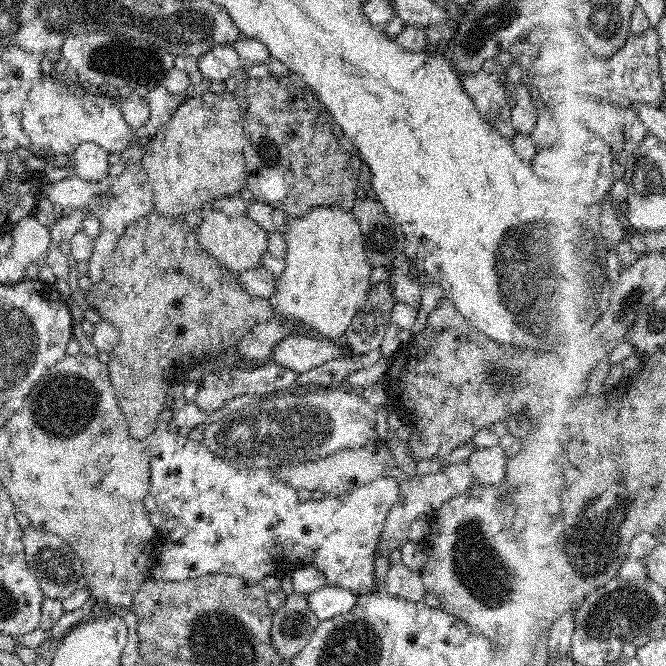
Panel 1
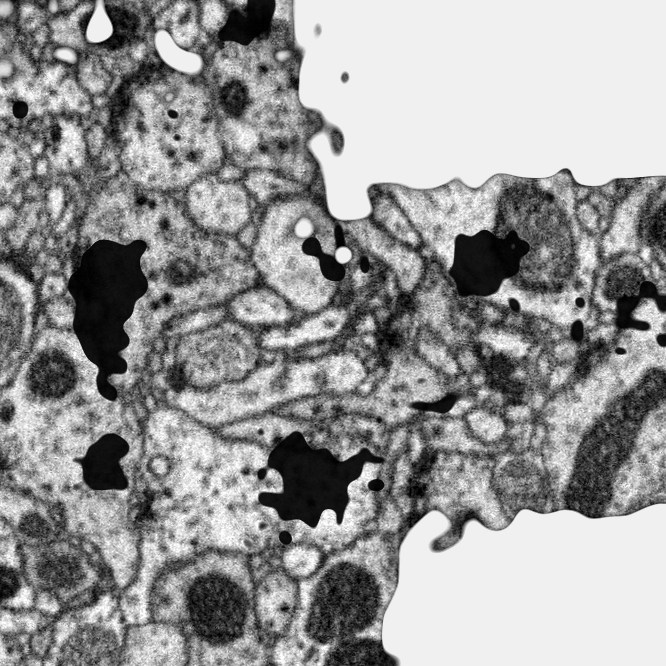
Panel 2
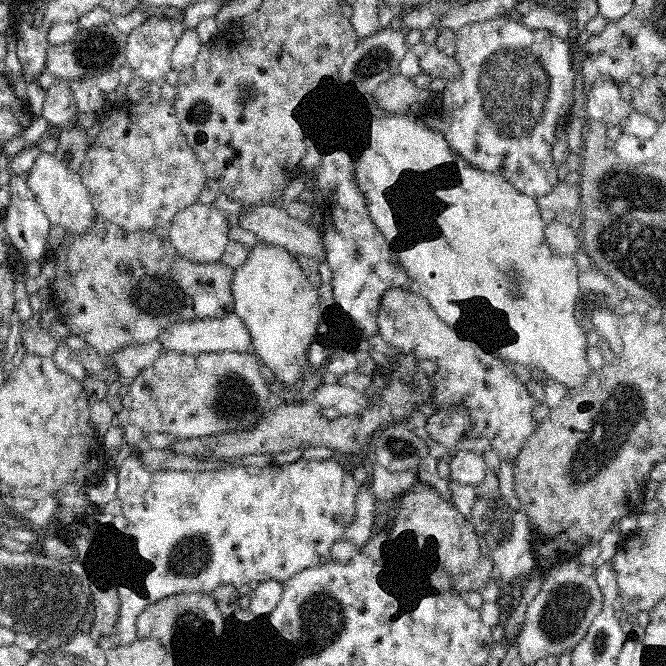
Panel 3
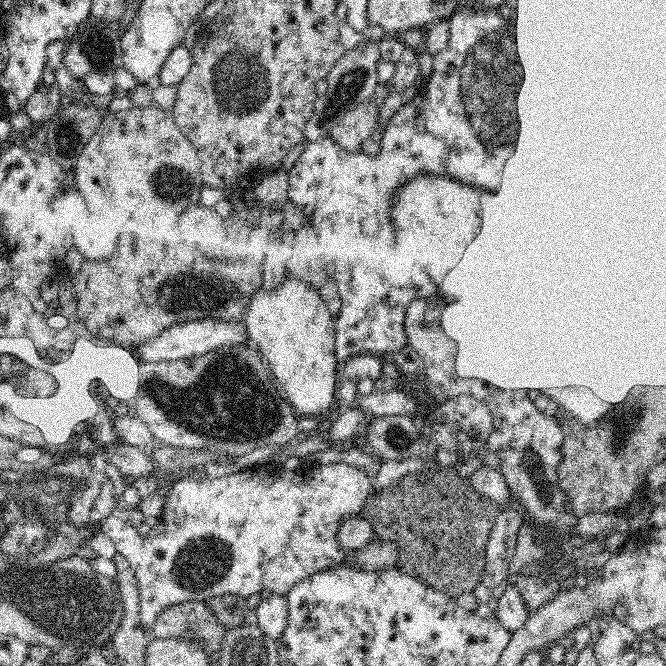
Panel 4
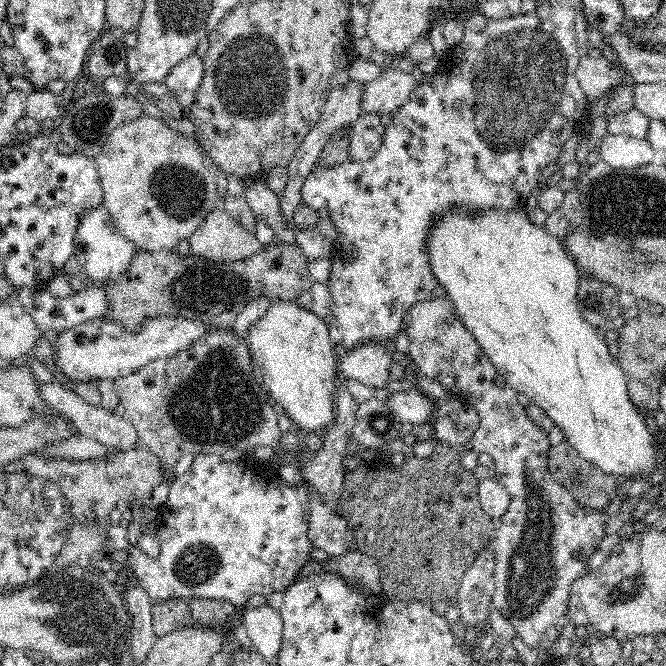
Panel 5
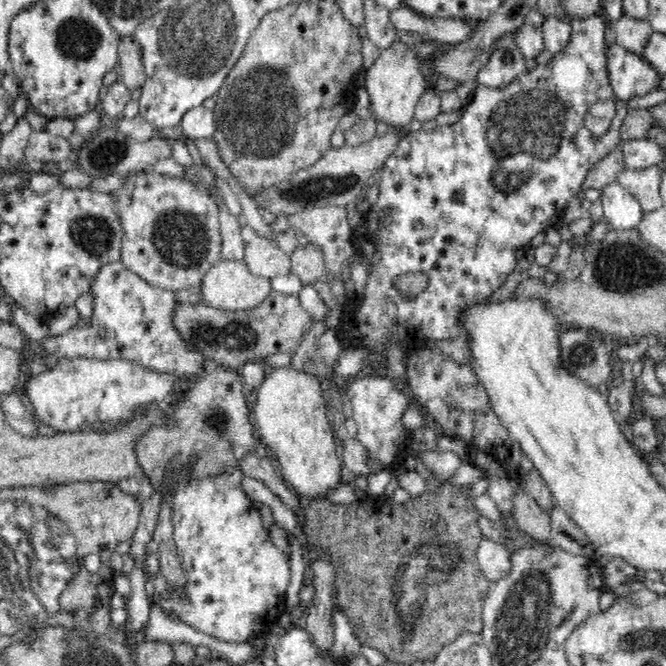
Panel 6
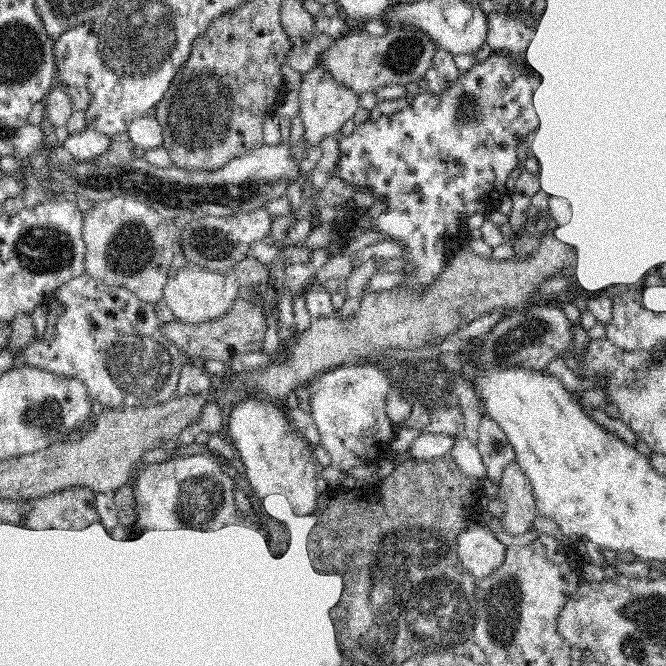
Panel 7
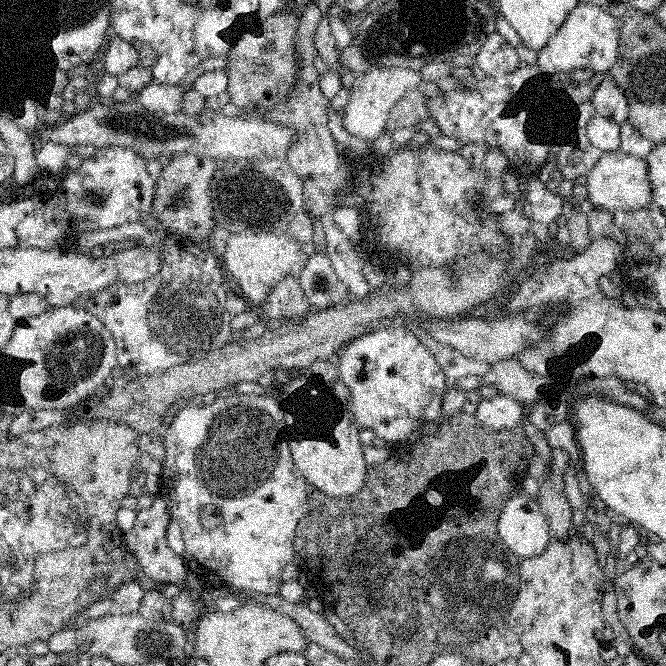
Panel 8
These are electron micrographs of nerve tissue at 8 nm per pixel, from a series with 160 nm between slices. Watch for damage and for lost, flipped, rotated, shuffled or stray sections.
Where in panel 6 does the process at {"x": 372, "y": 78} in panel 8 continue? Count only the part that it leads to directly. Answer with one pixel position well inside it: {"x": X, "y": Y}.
{"x": 394, "y": 85}

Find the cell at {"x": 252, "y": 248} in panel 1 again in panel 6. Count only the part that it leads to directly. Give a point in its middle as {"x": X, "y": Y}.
{"x": 229, "y": 285}

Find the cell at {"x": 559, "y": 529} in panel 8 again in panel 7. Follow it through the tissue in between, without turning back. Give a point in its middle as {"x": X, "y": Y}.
{"x": 523, "y": 511}

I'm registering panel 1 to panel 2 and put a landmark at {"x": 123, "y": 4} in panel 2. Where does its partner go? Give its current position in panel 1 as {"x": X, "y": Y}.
{"x": 162, "y": 39}

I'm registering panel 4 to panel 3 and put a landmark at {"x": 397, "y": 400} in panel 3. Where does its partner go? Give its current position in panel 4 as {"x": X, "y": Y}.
{"x": 407, "y": 402}

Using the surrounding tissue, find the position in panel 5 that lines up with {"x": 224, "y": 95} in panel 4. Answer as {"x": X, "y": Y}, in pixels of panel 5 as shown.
{"x": 234, "y": 97}

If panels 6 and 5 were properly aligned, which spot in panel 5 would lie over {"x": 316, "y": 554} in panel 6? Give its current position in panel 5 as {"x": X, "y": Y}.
{"x": 324, "y": 508}

